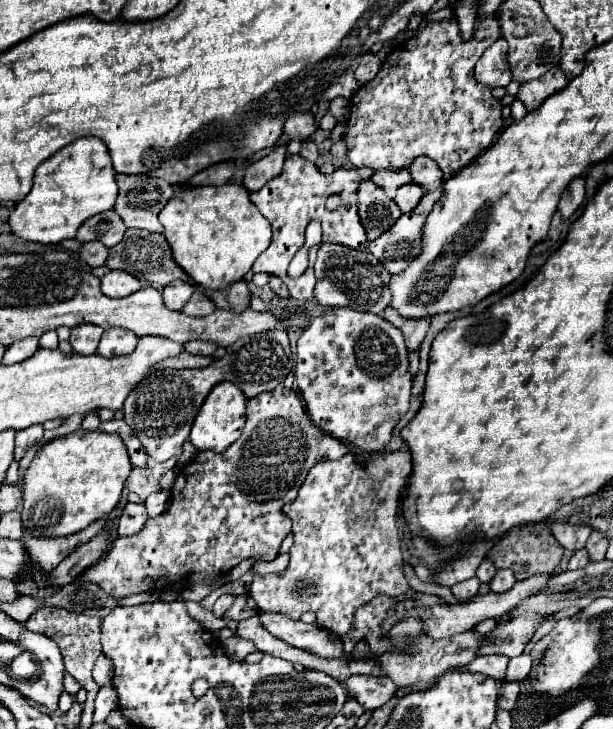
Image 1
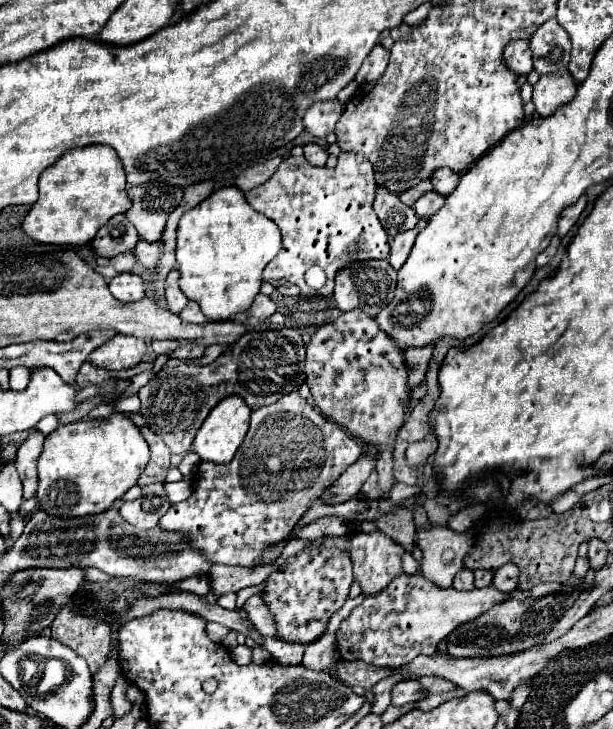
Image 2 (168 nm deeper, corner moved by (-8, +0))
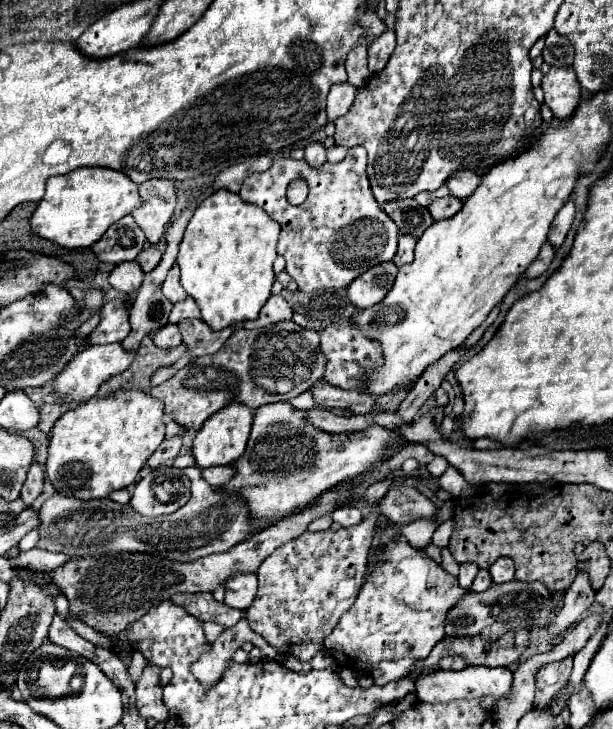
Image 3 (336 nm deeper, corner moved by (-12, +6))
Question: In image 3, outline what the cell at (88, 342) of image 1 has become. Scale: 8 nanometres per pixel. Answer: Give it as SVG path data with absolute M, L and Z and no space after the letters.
M110 300L100 310L100 324L88 336L86 344L108 344L108 342L122 342L130 332L128 312L124 308L124 300Z

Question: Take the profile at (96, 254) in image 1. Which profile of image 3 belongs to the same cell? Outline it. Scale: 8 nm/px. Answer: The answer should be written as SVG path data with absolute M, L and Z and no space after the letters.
M148 246L148 248L144 248L144 250L140 252L140 256L136 256L134 262L136 262L144 272L150 272L150 270L154 270L154 268L158 266L160 258L162 258L162 252L160 252L156 246Z

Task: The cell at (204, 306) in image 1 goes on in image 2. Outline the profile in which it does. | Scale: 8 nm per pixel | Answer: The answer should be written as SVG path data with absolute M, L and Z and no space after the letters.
M188 302L188 304L186 304L186 308L184 308L178 316L180 316L180 318L184 318L186 322L196 322L196 324L206 322L206 318L204 318L204 314L200 312L200 308L198 308L198 304L196 304L196 302Z

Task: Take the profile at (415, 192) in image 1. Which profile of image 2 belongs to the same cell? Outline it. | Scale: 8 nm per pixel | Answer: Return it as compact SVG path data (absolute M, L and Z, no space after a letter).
M428 192L428 194L424 194L416 204L414 204L414 210L416 210L416 214L418 214L418 218L424 218L424 220L428 220L428 218L432 218L442 206L444 206L444 196L440 196L440 194L436 194L436 192Z

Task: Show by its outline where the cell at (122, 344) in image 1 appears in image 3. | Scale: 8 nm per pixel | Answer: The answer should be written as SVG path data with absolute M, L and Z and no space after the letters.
M102 344L102 346L88 346L84 352L76 354L76 358L64 368L64 372L56 378L54 382L54 392L60 396L70 396L72 400L84 400L84 398L92 398L98 392L98 386L108 380L110 376L116 376L120 372L124 372L132 360L134 360L136 352L128 352L122 344Z

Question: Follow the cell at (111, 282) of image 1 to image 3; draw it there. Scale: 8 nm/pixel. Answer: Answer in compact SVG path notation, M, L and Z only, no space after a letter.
M124 262L124 264L116 264L116 268L110 272L110 284L124 292L124 294L132 294L140 288L142 280L144 280L144 272L140 270L140 266L136 262Z

